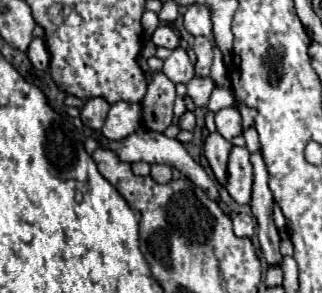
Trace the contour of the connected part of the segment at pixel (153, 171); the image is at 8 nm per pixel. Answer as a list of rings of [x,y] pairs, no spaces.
[[[152,164],[150,166],[150,176],[160,182],[160,184],[168,184],[172,178],[172,168],[166,164]]]

